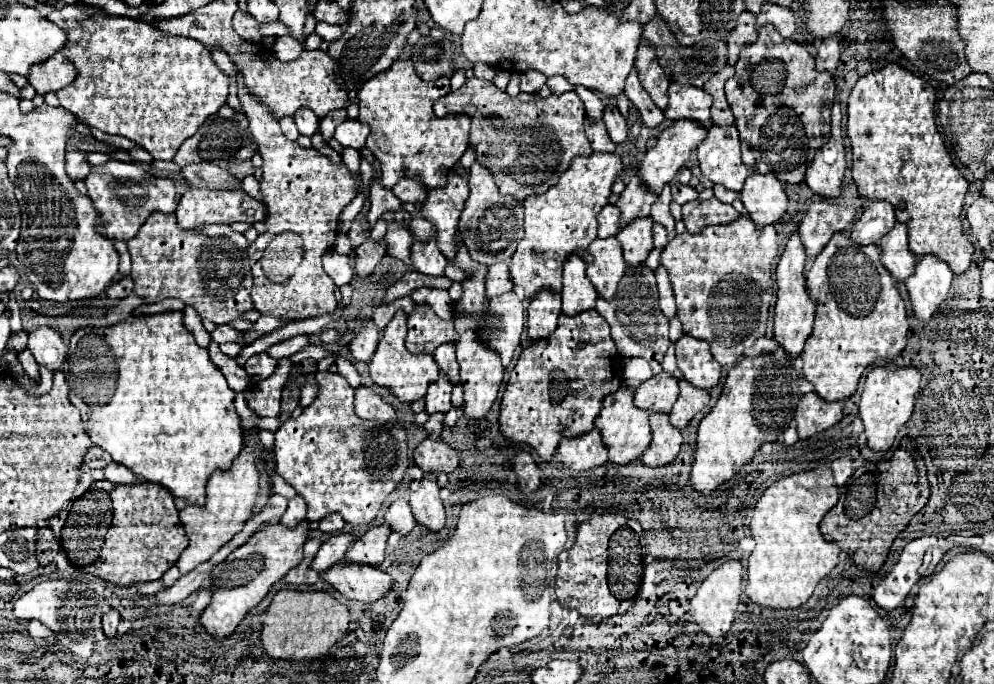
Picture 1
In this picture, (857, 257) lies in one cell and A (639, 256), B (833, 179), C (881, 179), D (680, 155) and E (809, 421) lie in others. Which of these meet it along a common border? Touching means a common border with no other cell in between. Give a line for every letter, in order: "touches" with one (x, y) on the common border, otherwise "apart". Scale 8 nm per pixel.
A: apart
B: apart
C: apart
D: apart
E: touches (824, 399)

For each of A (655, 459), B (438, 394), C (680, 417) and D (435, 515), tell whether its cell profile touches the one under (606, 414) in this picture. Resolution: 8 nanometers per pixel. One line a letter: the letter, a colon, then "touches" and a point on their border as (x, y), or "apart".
A: touches (651, 436)
B: apart
C: apart
D: apart

